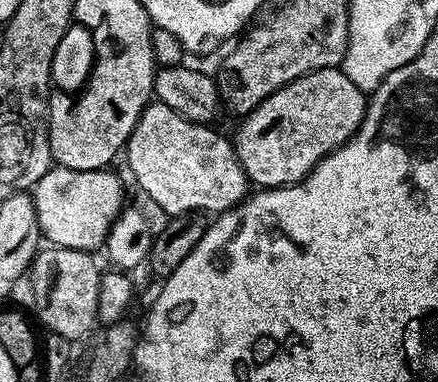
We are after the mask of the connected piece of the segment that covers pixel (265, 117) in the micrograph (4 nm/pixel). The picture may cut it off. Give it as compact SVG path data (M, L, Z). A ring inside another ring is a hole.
M338 67L313 71L276 89L272 97L241 116L242 124L232 135L234 152L247 180L258 189L301 183L325 155L344 146L357 133L367 102L367 92L356 89Z

